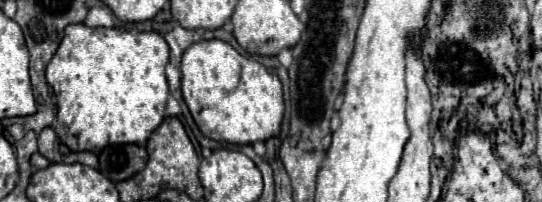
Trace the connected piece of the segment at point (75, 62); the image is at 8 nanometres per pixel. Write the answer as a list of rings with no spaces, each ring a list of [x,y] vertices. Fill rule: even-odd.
[[[70,24],[64,38],[45,68],[45,77],[54,88],[56,118],[52,124],[57,137],[70,150],[88,150],[98,154],[112,144],[146,144],[150,134],[164,120],[168,82],[164,68],[168,64],[168,44],[156,32],[132,32],[119,28],[94,30],[84,24]]]

